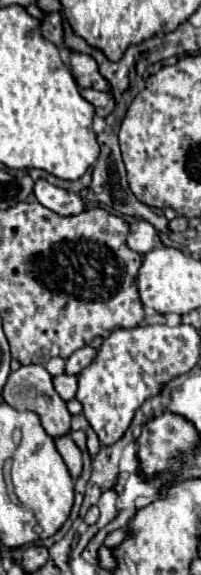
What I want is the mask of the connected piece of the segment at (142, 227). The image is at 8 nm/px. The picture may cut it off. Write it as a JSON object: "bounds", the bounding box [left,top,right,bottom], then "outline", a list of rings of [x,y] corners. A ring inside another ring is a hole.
{"bounds":[128,221,160,255],"outline":[[[136,221],[130,225],[128,233],[128,247],[140,255],[152,251],[156,245],[160,245],[158,231],[148,221]]]}

